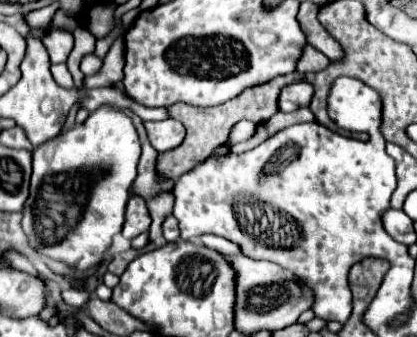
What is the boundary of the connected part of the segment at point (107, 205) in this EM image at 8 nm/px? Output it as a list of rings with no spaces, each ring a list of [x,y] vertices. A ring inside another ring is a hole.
[[[104,105],[96,109],[80,127],[60,133],[58,137],[42,143],[32,151],[34,171],[30,183],[30,197],[24,205],[22,227],[30,239],[30,245],[52,257],[70,263],[76,269],[90,269],[104,259],[116,233],[122,231],[126,203],[130,199],[130,187],[138,175],[140,141],[132,121],[116,107]]]

